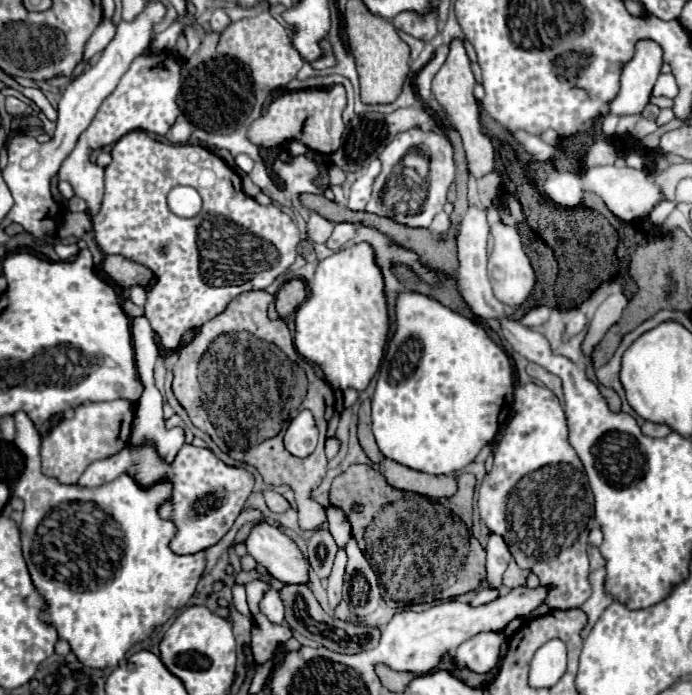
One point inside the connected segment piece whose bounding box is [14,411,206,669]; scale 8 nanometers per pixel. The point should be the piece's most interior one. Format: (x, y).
(99, 557)

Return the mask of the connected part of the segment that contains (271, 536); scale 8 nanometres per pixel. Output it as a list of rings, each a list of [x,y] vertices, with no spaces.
[[[262,523],[246,539],[248,553],[284,585],[308,585],[310,563],[294,539]]]

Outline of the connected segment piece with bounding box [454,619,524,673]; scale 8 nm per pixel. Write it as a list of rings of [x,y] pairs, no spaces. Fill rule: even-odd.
[[[514,619],[510,625],[506,625],[500,631],[486,631],[486,633],[478,633],[472,639],[468,639],[466,643],[462,643],[456,651],[454,651],[454,659],[476,671],[476,673],[488,673],[490,669],[496,667],[498,657],[500,657],[500,647],[502,643],[508,641],[508,637],[522,625],[522,619]]]

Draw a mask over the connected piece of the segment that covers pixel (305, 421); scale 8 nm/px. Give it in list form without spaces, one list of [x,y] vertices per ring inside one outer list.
[[[303,410],[288,425],[284,433],[284,447],[296,457],[308,457],[318,442],[318,429],[309,410]]]

